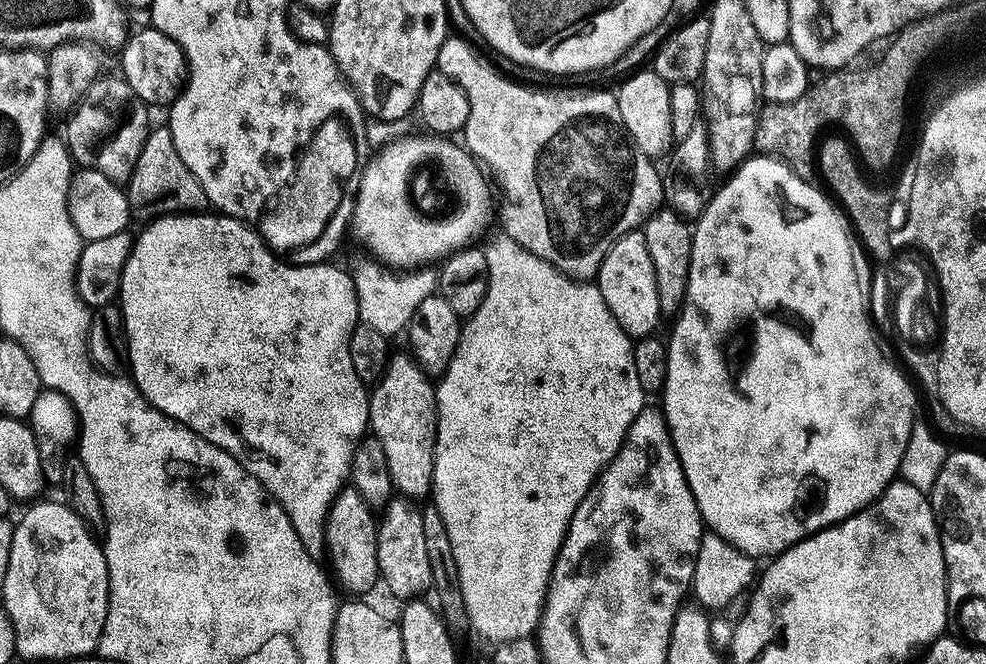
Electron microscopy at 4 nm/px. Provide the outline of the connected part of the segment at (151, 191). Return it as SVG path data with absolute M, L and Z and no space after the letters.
M166 126L153 127L145 135L140 153L134 157L136 165L128 178L126 195L131 211L144 218L155 218L165 214L200 214L209 207L206 190L198 186L198 178L186 170L186 162L174 146L174 138Z

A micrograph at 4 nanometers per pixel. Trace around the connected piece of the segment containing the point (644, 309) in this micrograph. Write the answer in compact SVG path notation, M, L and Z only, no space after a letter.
M643 231L628 232L612 244L612 249L604 256L600 264L600 273L594 277L594 283L600 289L610 314L622 326L627 336L643 338L651 336L662 323L658 306L658 286L654 278L654 262L650 262L650 250L646 250L646 238Z

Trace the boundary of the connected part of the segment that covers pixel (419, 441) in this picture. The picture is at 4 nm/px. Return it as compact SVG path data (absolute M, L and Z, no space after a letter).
M393 355L388 361L384 377L376 381L371 389L368 398L368 422L370 425L371 435L378 438L378 442L382 442L382 448L386 450L386 466L390 466L390 478L392 479L393 489L397 493L403 494L408 498L417 498L416 496L427 497L432 490L432 475L434 474L434 458L436 457L436 390L433 381L428 381L428 376L411 360L408 356Z

